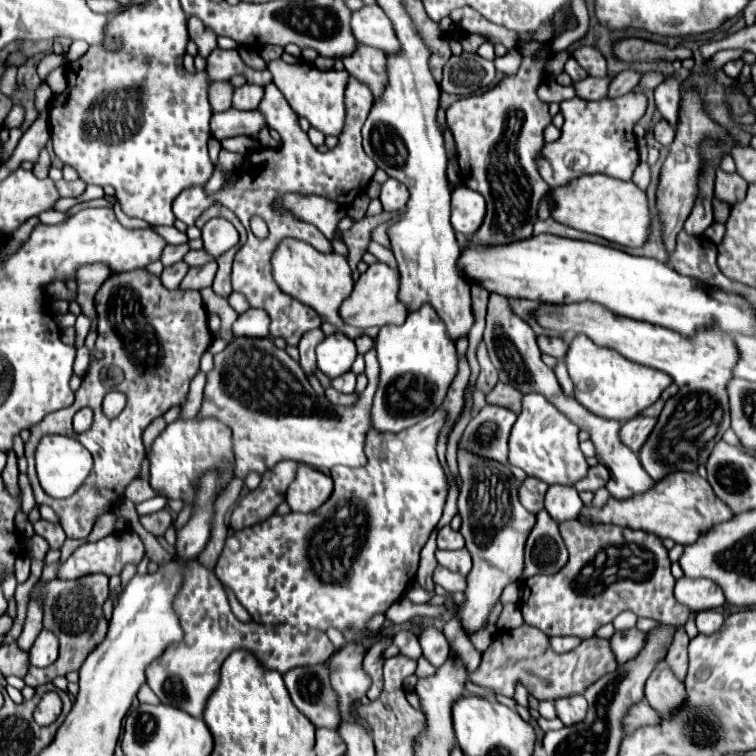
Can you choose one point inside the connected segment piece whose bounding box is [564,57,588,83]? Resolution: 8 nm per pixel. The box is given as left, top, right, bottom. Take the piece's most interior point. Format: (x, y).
(572, 68)

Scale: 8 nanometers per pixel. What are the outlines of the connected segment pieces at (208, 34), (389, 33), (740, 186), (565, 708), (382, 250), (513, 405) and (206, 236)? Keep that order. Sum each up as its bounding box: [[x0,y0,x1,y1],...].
[[188,17,216,57],[352,5,400,53],[716,169,746,205],[556,695,588,725],[367,241,398,269],[486,383,522,415],[202,219,238,259]]

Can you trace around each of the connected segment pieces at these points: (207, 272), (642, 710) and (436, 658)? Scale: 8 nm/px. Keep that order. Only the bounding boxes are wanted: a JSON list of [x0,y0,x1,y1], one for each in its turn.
[[182,261,216,289],[624,701,660,733],[418,625,450,667]]

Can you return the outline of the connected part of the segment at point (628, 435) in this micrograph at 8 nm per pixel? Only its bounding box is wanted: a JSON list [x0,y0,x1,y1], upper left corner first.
[620,417,656,453]

